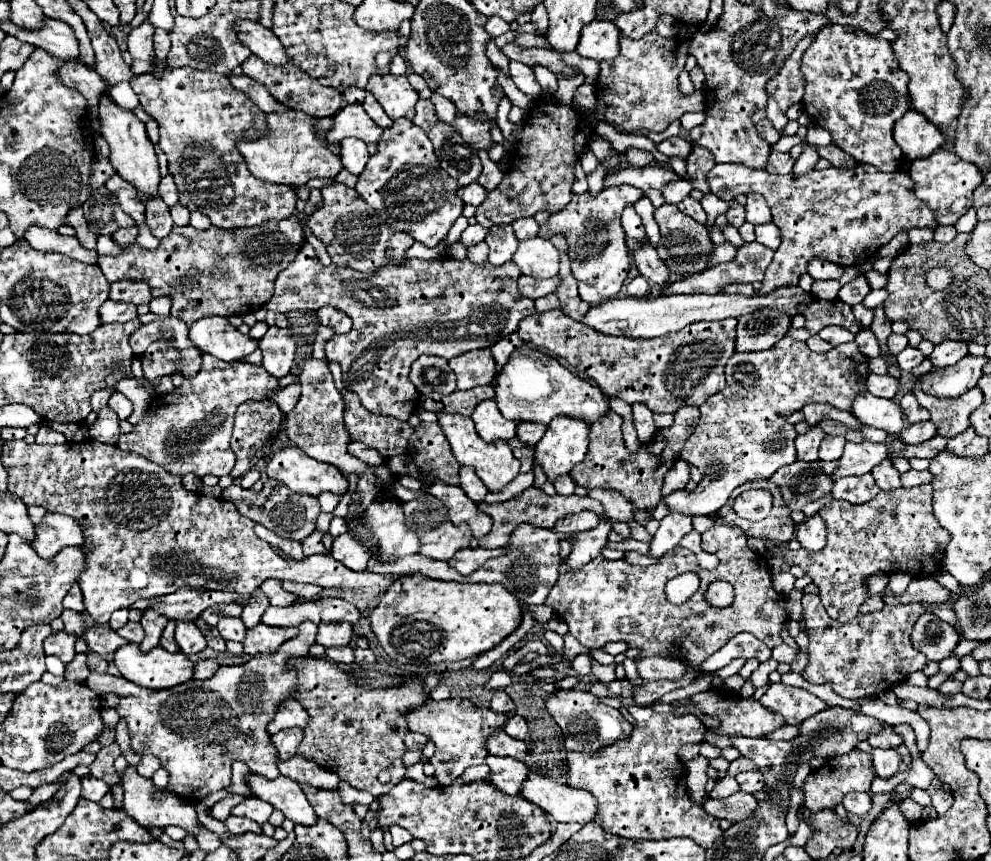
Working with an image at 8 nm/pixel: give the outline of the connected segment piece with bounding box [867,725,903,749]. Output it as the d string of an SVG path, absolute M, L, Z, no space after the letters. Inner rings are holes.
M889 725L883 729L883 733L871 735L867 741L869 741L869 745L875 747L875 749L877 749L877 747L879 747L879 749L895 749L895 747L903 745L903 739L901 739L899 735L895 735L895 731L891 731Z

